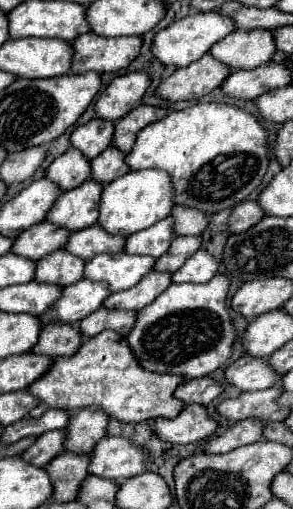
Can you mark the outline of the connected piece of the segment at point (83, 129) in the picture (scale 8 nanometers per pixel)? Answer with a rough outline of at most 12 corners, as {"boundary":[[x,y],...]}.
{"boundary":[[92,119],[74,129],[72,147],[94,159],[110,147],[114,127]]}

